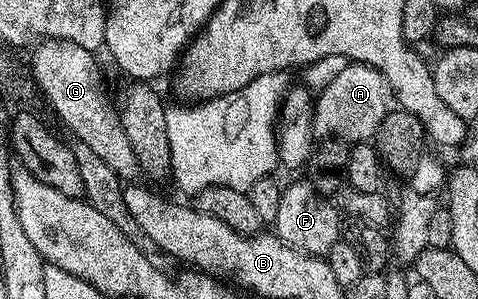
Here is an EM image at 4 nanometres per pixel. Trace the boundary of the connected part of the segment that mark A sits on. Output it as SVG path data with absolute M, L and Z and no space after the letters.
M350 62L327 87L316 93L313 105L313 135L317 138L344 140L350 145L374 139L383 122L387 105L387 85L377 69Z

